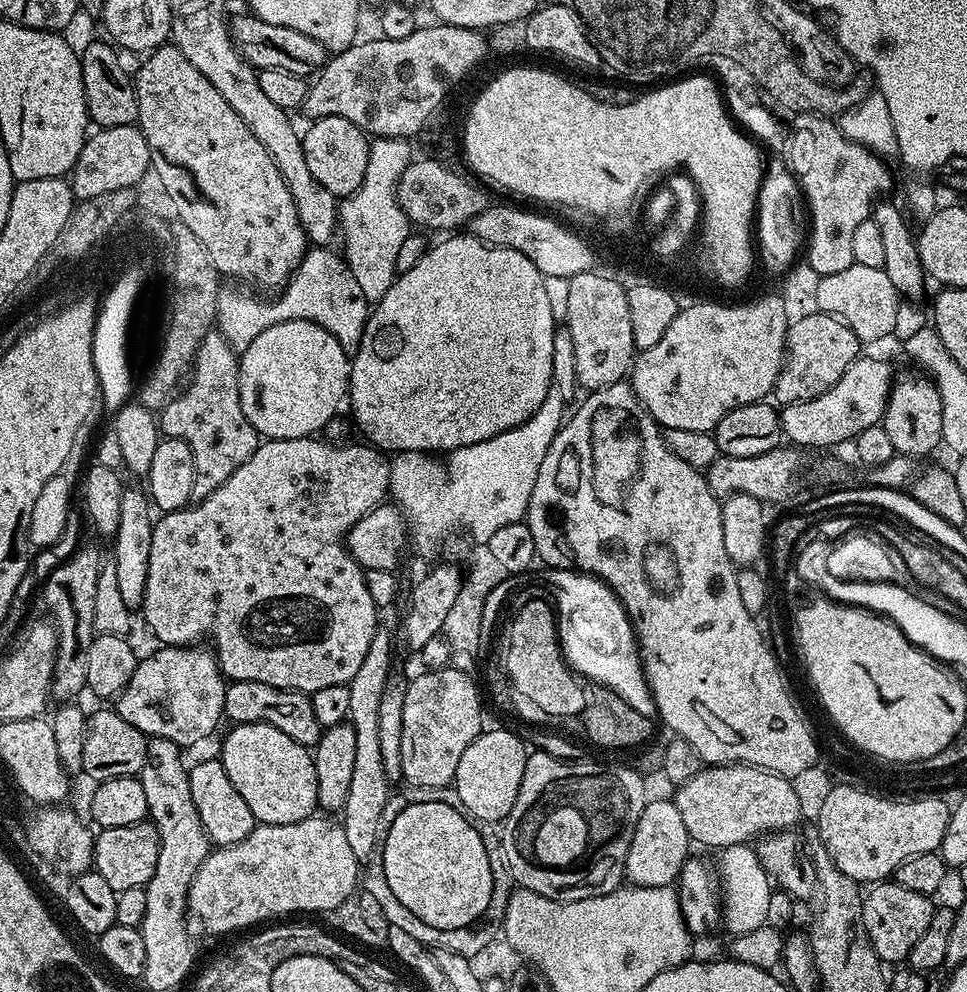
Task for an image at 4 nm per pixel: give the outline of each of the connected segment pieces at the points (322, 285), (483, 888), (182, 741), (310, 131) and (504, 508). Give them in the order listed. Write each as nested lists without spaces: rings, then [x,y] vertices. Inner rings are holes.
[[[312,246],[305,251],[298,271],[287,285],[288,293],[281,300],[259,300],[244,292],[221,291],[215,327],[221,336],[228,339],[237,354],[243,354],[250,342],[254,342],[254,338],[262,334],[262,330],[280,323],[281,320],[314,320],[338,338],[345,352],[355,354],[366,330],[370,303],[366,295],[362,294],[357,279],[345,261],[328,251],[332,250],[324,246]]]
[[[405,803],[382,836],[382,859],[395,897],[438,930],[471,929],[490,906],[490,859],[480,829],[455,803]]]
[[[160,646],[153,656],[139,661],[127,688],[115,697],[114,710],[130,726],[134,726],[145,736],[157,736],[177,744],[180,749],[188,750],[191,744],[200,744],[216,727],[224,716],[224,690],[226,677],[220,670],[215,655],[204,646]]]
[[[337,116],[312,120],[309,125],[308,129],[303,129],[302,143],[310,174],[314,174],[314,178],[338,198],[356,194],[366,178],[369,137],[361,128],[354,126],[354,122]]]
[[[521,426],[511,428],[502,434],[498,434],[494,438],[490,438],[486,442],[478,442],[469,448],[455,448],[453,452],[447,453],[446,460],[448,464],[439,464],[437,457],[432,454],[423,452],[398,452],[391,457],[390,460],[390,480],[391,489],[390,496],[398,505],[401,512],[404,513],[409,525],[411,535],[414,537],[414,548],[417,548],[422,555],[428,556],[447,536],[452,536],[455,532],[469,532],[476,542],[487,542],[496,531],[502,530],[502,526],[510,526],[511,524],[521,523],[527,517],[528,507],[530,506],[530,496],[534,494],[535,483],[538,482],[538,472],[542,470],[542,464],[548,453],[548,446],[552,443],[554,435],[553,429],[548,428],[532,428],[533,426]]]

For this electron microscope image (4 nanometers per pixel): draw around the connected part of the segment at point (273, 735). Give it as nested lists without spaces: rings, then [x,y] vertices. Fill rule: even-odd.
[[[238,724],[230,728],[218,752],[234,790],[242,794],[250,814],[261,824],[293,824],[317,811],[318,778],[313,753],[303,744],[286,738],[269,724]]]

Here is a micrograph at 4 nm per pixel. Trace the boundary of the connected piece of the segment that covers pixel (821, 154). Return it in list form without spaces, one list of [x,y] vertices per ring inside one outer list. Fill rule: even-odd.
[[[800,114],[793,120],[786,139],[786,163],[799,180],[810,213],[806,261],[820,277],[836,278],[853,267],[854,230],[871,217],[883,197],[880,195],[891,190],[892,172],[871,149],[848,140],[839,123],[811,114]]]

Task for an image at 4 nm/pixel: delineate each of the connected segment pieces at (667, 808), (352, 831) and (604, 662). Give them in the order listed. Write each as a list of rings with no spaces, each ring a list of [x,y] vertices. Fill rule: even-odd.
[[[649,799],[642,810],[642,818],[638,818],[638,826],[624,863],[627,883],[638,888],[675,885],[680,879],[684,863],[690,858],[688,847],[688,831],[682,822],[682,814],[678,814],[675,799]]]
[[[384,626],[377,627],[372,649],[368,651],[362,670],[348,684],[350,690],[350,710],[348,720],[357,739],[355,743],[354,774],[351,777],[347,801],[342,809],[342,826],[346,842],[358,862],[366,862],[373,857],[375,846],[380,842],[384,821],[382,818],[388,804],[390,781],[386,766],[382,766],[382,746],[378,743],[378,702],[382,702],[382,690],[386,690],[386,678],[393,671],[392,640]]]
[[[560,570],[549,571],[552,573],[549,574],[548,580],[552,583],[553,590],[556,591],[554,608],[558,613],[558,631],[565,660],[581,677],[589,681],[590,679],[597,680],[597,685],[608,688],[626,702],[630,702],[630,706],[634,706],[638,714],[646,714],[650,718],[655,717],[657,715],[656,703],[648,680],[644,676],[644,661],[640,659],[640,645],[636,643],[636,632],[632,628],[632,621],[628,619],[628,613],[624,611],[623,604],[611,588],[604,581],[597,580],[595,576],[587,575],[579,570],[556,571]]]

